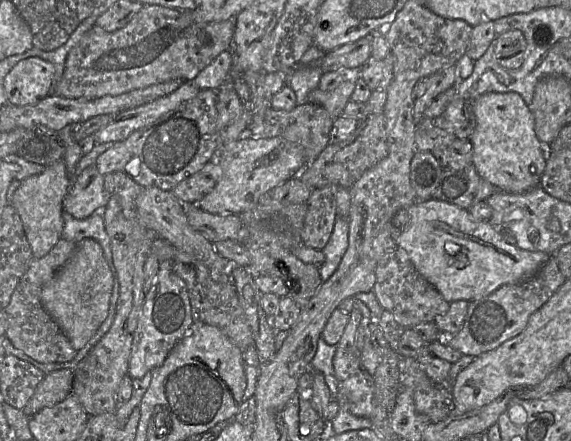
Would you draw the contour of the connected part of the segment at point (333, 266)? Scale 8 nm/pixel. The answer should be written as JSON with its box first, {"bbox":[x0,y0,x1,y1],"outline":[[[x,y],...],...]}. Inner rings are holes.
{"bbox":[319,215,349,281],"outline":[[[337,215],[331,237],[322,250],[325,261],[319,266],[320,277],[326,281],[337,269],[349,245],[349,221]]]}

